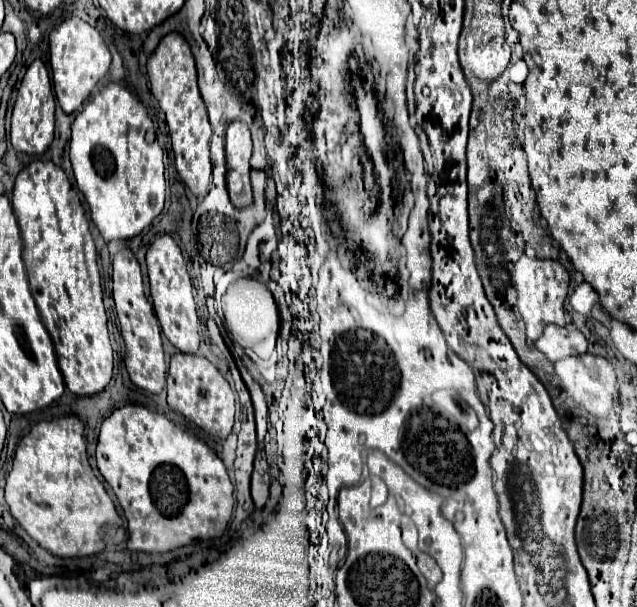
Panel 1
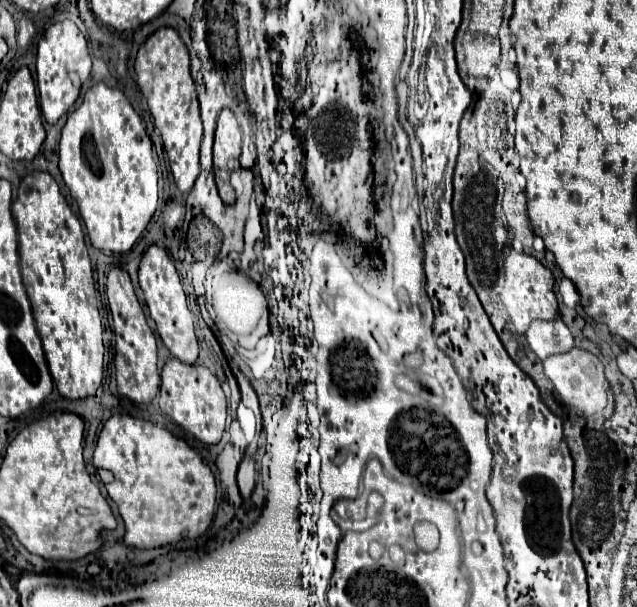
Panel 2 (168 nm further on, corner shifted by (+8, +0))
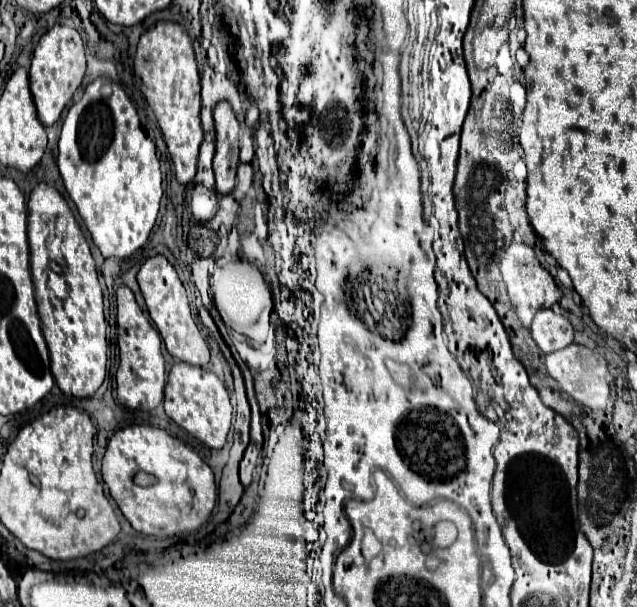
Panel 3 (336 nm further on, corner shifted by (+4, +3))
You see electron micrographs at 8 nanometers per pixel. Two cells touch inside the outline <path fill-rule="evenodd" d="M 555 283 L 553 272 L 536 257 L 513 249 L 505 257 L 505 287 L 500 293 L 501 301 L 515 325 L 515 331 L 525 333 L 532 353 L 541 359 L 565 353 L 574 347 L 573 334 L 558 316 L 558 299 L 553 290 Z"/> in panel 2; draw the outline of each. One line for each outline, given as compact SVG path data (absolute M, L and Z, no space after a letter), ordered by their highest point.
M511 249L511 253L505 257L505 287L500 298L517 333L525 333L533 321L556 319L558 299L553 290L555 283L553 272L543 266L536 257Z
M560 316L549 321L531 322L525 331L525 337L532 353L541 359L565 353L574 347L573 334Z

